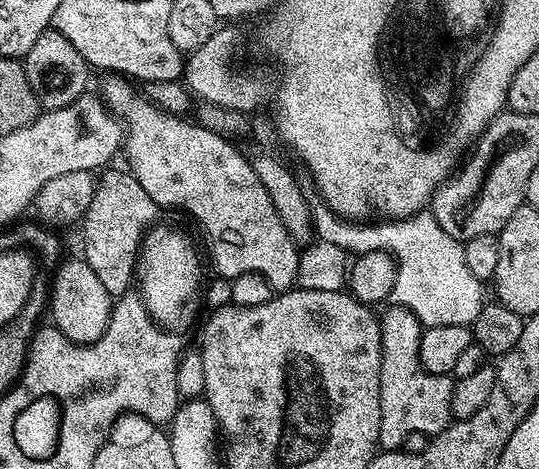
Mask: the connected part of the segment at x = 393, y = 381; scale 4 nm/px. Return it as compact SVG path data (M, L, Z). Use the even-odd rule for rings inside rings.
M392 304L380 316L382 330L382 370L380 371L380 429L379 447L396 450L401 447L406 434L421 432L433 437L452 423L451 375L435 376L420 365L420 333L422 325L409 308Z

